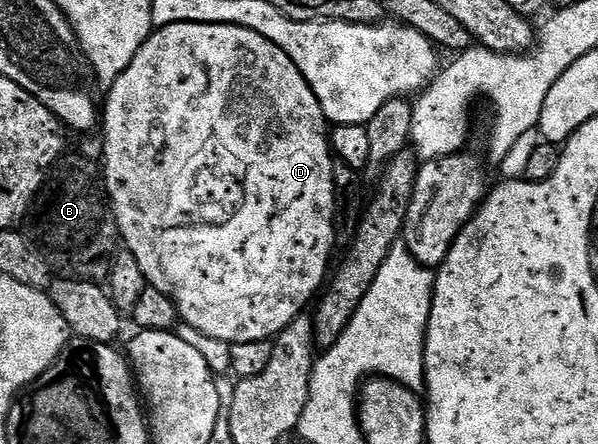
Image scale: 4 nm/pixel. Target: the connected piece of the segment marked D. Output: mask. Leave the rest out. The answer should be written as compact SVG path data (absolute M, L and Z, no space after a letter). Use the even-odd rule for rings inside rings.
M181 23L180 25L168 25L167 27L160 27L151 31L142 48L136 53L136 57L132 57L132 65L128 65L128 69L124 69L124 73L120 73L120 77L116 77L116 81L109 84L107 91L110 92L107 93L106 99L104 95L104 106L100 111L100 132L102 131L100 155L103 160L106 158L106 167L104 163L104 190L114 209L121 242L124 244L125 250L130 251L132 257L136 257L136 262L140 265L140 269L144 269L144 277L147 284L160 289L160 293L164 293L169 297L174 303L174 307L178 310L178 318L183 324L187 323L192 330L199 331L200 334L207 335L208 338L215 339L218 343L233 345L246 341L264 341L265 339L273 341L277 339L280 332L288 329L288 325L292 325L292 321L305 312L302 310L306 306L308 306L307 308L311 306L310 298L314 294L317 296L323 290L324 284L328 279L326 270L330 267L330 254L336 251L334 242L334 220L336 218L336 208L334 206L334 164L336 159L332 154L331 136L328 134L326 114L324 109L320 109L320 101L316 97L316 93L312 93L304 73L300 73L300 69L296 69L292 57L288 57L288 53L284 53L284 49L272 45L272 41L268 41L268 37L260 37L260 33L256 33L252 29L244 29L243 27L228 25L227 23L224 25L216 25L215 23Z

